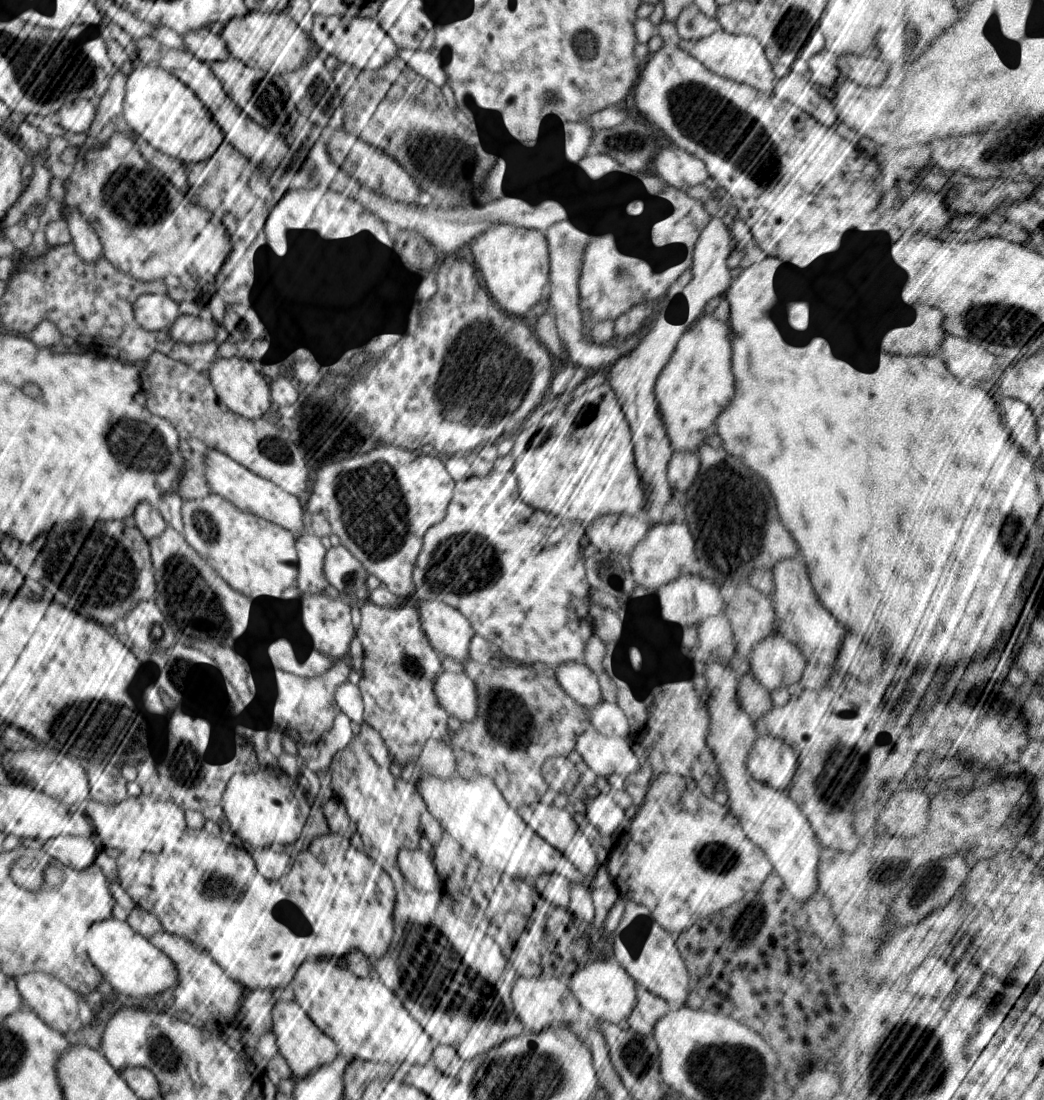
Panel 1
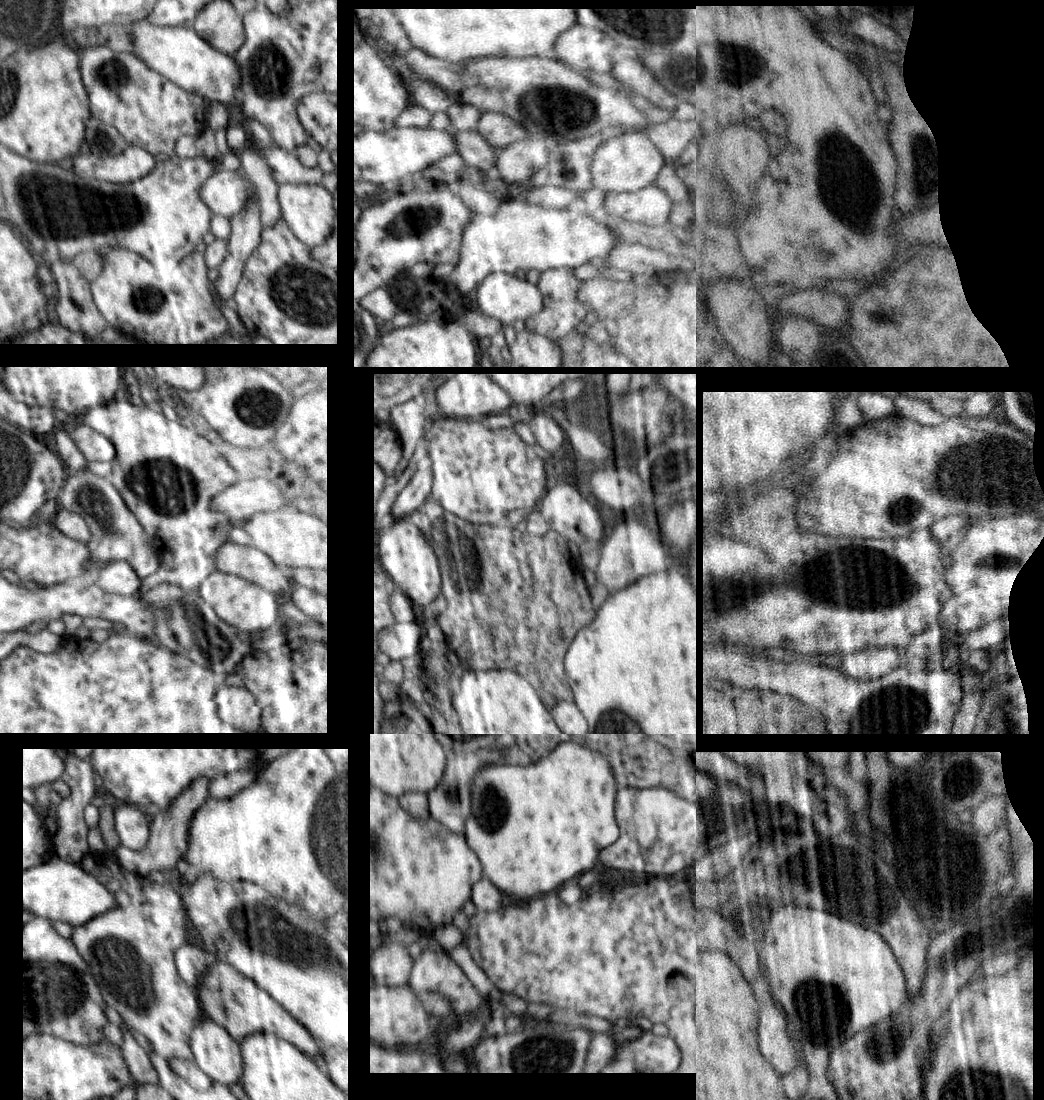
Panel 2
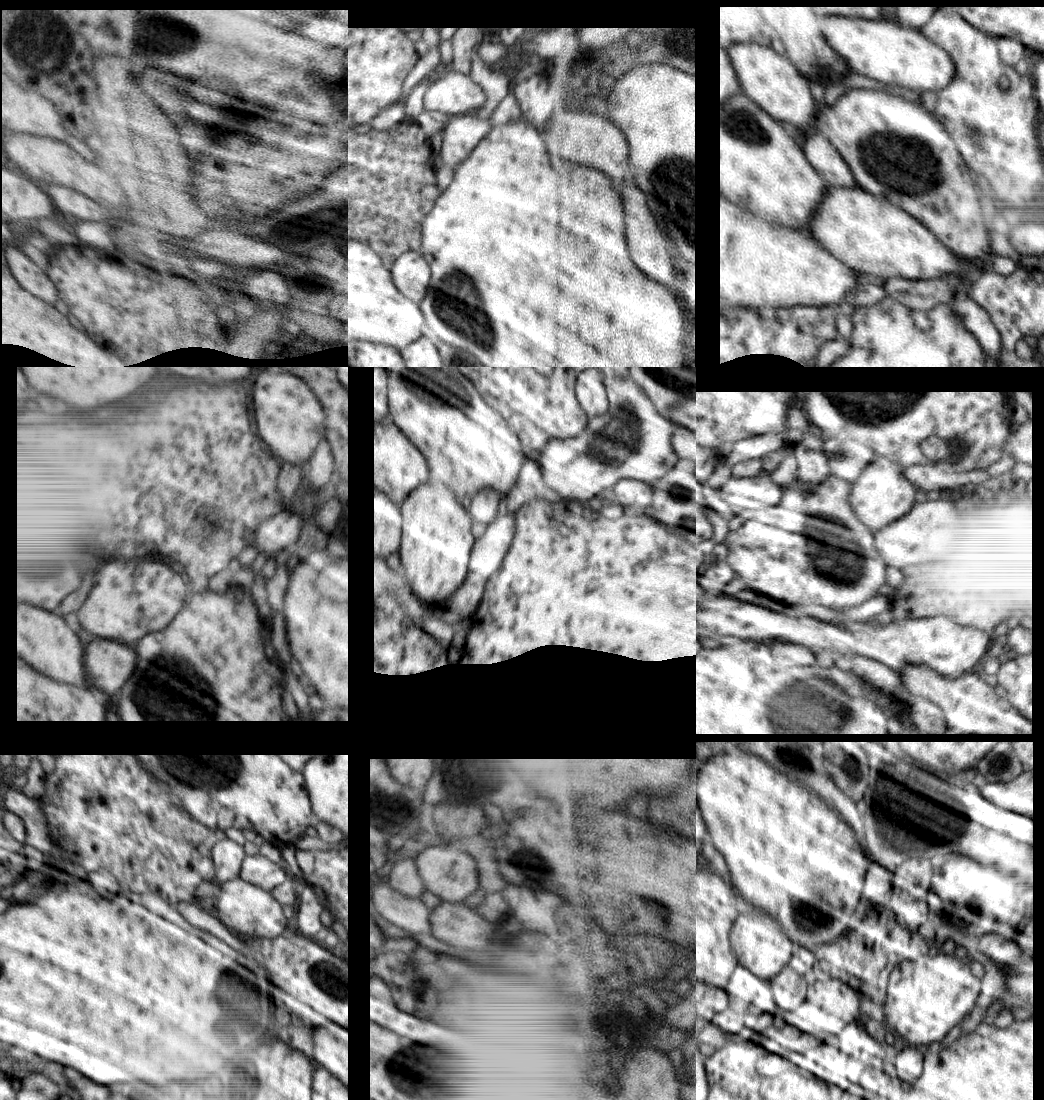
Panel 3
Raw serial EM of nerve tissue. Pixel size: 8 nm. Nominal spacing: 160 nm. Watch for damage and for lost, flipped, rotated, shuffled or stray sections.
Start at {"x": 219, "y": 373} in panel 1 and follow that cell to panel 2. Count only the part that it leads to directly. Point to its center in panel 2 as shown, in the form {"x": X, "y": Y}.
{"x": 389, "y": 1016}

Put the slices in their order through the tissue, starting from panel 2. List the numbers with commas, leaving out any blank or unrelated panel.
2, 3, 1

